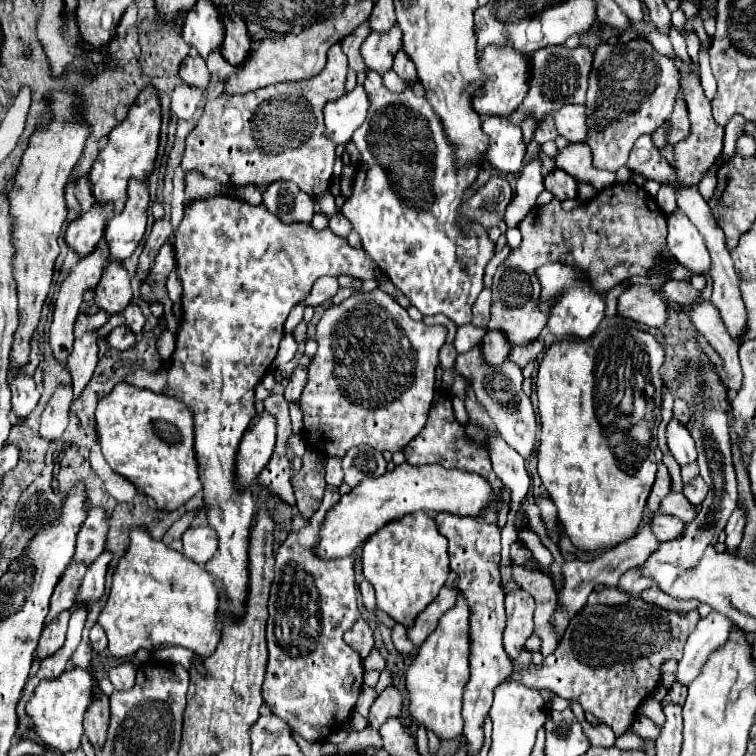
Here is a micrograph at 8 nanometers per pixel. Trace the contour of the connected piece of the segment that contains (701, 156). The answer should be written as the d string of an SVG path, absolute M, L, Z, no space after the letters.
M652 32L646 36L646 40L664 56L674 56L674 60L678 60L678 68L682 72L682 86L686 90L686 104L688 104L688 112L690 112L690 122L692 122L692 132L686 140L678 142L674 146L674 168L678 172L678 178L682 180L682 184L698 184L704 176L704 172L710 168L712 162L718 160L718 156L722 154L724 148L724 128L716 124L716 120L712 118L712 108L710 108L710 100L704 96L704 90L700 86L700 78L698 72L694 70L694 66L686 68L682 64L682 60L674 54L672 44L668 40L668 36L664 36L662 32Z

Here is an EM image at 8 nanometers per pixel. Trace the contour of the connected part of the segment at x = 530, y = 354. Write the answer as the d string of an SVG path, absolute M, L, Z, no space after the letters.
M540 336L532 346L512 348L508 360L510 360L510 362L516 362L520 368L526 368L526 364L530 364L530 362L534 362L534 360L538 358L538 354L542 352L542 348L544 348L544 340L542 340L542 336Z

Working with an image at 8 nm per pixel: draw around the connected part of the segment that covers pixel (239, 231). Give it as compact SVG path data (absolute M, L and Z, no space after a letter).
M228 196L198 198L186 204L184 218L176 230L174 254L176 272L184 290L184 318L176 336L176 352L172 354L172 364L168 370L166 394L184 402L194 416L194 450L202 480L204 510L208 514L208 524L218 532L220 540L218 552L206 564L206 570L224 582L226 594L230 600L234 600L234 612L242 612L238 604L242 604L248 584L246 556L248 532L254 518L254 500L252 492L238 484L236 454L250 420L256 416L254 388L276 358L278 344L284 336L284 322L290 310L310 294L312 284L320 276L338 278L348 274L362 280L374 280L378 266L362 248L352 248L344 238L334 236L328 228L314 230L310 224L302 222L286 224L268 212L264 204L252 206L244 200Z

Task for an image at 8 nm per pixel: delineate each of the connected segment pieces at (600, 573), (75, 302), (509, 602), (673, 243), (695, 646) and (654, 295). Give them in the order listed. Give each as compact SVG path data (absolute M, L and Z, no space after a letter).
M646 524L634 538L630 538L630 540L614 546L612 550L600 554L598 558L594 558L594 560L590 560L590 562L584 562L584 560L570 560L570 562L566 562L566 564L562 566L562 572L564 572L564 576L566 576L566 584L564 584L562 596L558 598L558 606L562 606L562 608L558 608L556 614L554 614L554 622L556 622L556 628L558 628L558 636L564 634L566 626L568 626L568 620L570 620L578 610L584 608L586 598L590 596L590 592L594 590L596 584L616 586L616 584L618 584L618 578L620 578L626 570L636 568L638 564L642 564L642 560L646 560L646 556L650 556L650 552L652 552L654 548L658 548L658 538L650 532L650 528L648 528L648 524Z
M102 240L98 244L98 248L82 258L78 262L78 266L68 274L68 278L62 282L60 286L60 292L58 292L58 298L56 298L56 304L54 304L54 316L52 316L52 326L50 326L50 346L52 346L52 352L54 352L54 358L60 362L60 364L66 364L68 356L70 356L70 348L72 348L72 342L74 342L74 336L72 336L72 328L74 328L74 322L78 318L78 310L80 310L80 304L82 304L82 294L88 290L88 288L94 288L102 276L102 270L104 266L108 264L108 244L106 240Z
M514 588L506 594L506 630L504 648L512 660L524 648L526 638L534 632L534 598L522 588Z
M682 212L668 218L668 250L678 264L690 268L694 274L710 272L710 256L698 228Z
M710 612L704 620L700 620L696 630L690 634L690 638L686 642L684 658L678 662L676 680L680 684L688 686L702 672L708 656L716 648L726 644L732 628L734 628L734 624L718 612Z
M630 286L618 298L618 314L646 324L650 328L662 328L666 324L670 310L664 296L650 286Z

